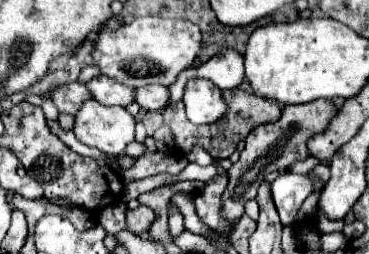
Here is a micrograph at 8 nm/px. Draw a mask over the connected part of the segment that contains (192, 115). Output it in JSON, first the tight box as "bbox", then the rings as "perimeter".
{"bbox":[183,79,227,125],"perimeter":[[[193,79],[185,87],[183,103],[187,117],[195,125],[215,125],[227,117],[223,91],[207,79]]]}

